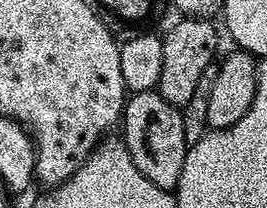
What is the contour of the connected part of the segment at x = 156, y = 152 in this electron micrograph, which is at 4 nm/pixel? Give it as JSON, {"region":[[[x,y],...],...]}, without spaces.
{"region":[[[158,90],[134,92],[124,101],[123,128],[122,139],[130,158],[134,158],[134,166],[138,166],[138,170],[142,170],[142,174],[146,174],[154,186],[175,189],[189,146],[183,111],[177,105],[166,102]]]}

